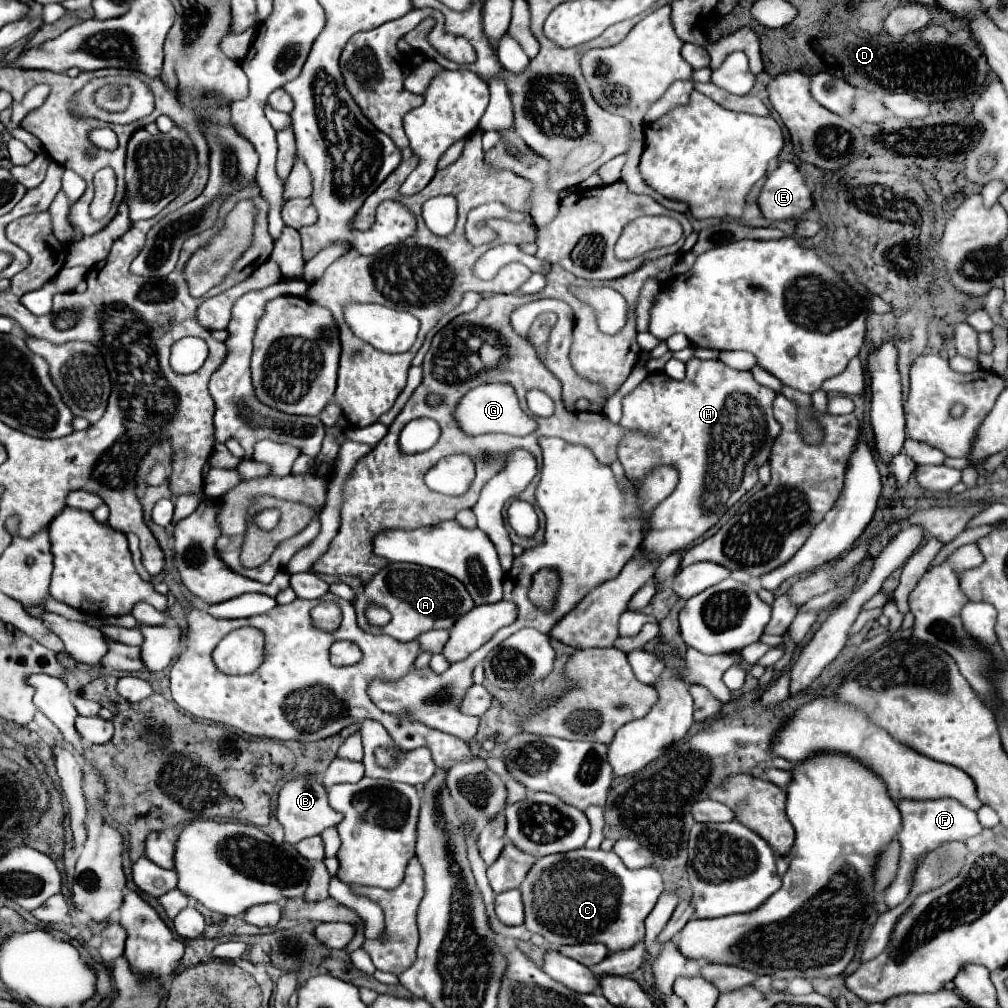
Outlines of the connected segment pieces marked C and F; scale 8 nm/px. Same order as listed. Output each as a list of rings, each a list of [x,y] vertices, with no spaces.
[[[589,848],[535,860],[521,884],[529,932],[541,934],[551,946],[601,942],[609,948],[609,954],[631,948],[645,938],[643,922],[661,892],[663,880],[655,868],[629,870],[615,852]]]
[[[939,798],[939,800],[899,800],[897,808],[903,816],[901,832],[899,832],[899,842],[901,842],[901,864],[897,878],[889,886],[889,892],[885,892],[885,904],[887,908],[895,908],[901,902],[907,900],[911,886],[913,886],[913,876],[919,860],[937,850],[945,842],[967,842],[969,838],[981,834],[985,828],[977,820],[977,812],[961,806],[957,800],[951,798]]]

